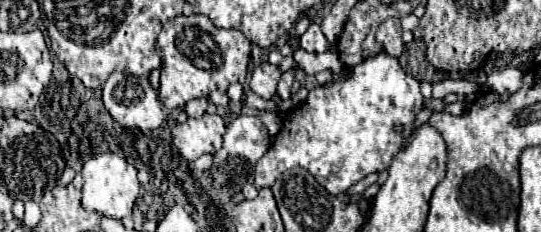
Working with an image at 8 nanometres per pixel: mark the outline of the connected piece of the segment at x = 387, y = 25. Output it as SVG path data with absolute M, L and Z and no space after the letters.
M393 17L389 21L383 21L379 25L379 29L377 29L377 41L383 43L383 47L385 47L385 51L389 55L393 55L393 57L401 55L405 43L401 39L401 25L399 25L397 17Z

